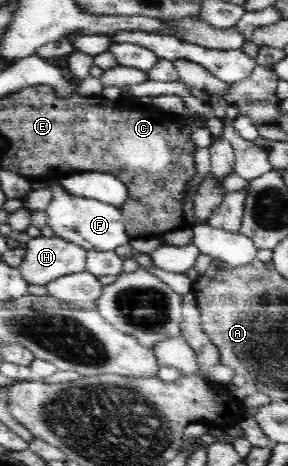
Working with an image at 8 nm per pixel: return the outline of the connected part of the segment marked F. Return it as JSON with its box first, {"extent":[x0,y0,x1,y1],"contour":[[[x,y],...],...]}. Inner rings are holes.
{"extent":[46,185,130,251],"contour":[[[56,185],[52,189],[54,197],[46,209],[46,222],[54,230],[55,237],[60,237],[88,251],[112,251],[129,243],[130,238],[126,234],[124,218],[118,206],[103,203],[98,199],[71,195],[60,189],[60,186]]]}

